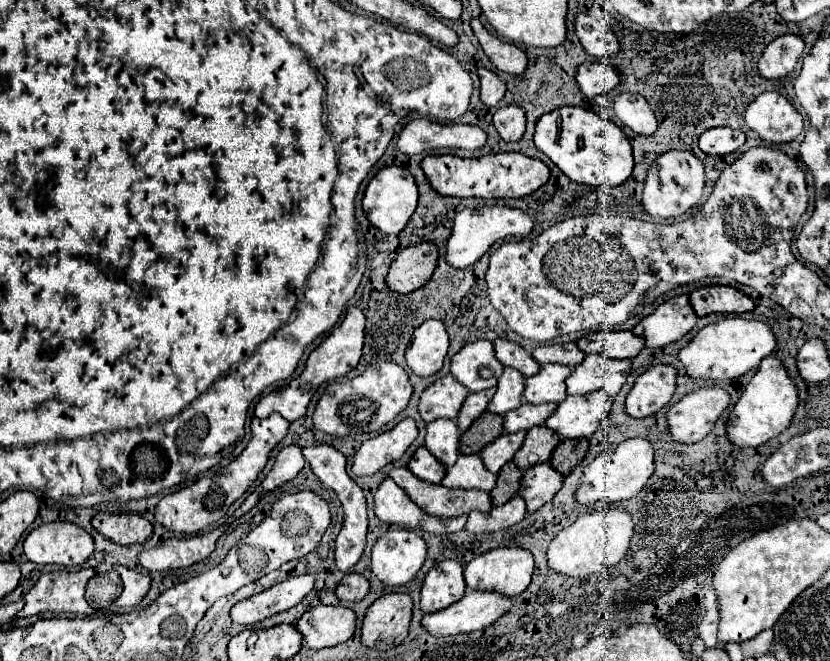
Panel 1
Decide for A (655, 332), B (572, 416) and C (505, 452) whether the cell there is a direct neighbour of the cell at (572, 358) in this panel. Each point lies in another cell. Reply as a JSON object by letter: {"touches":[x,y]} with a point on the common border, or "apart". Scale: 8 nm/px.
{"A":"apart","B":"apart","C":"apart"}

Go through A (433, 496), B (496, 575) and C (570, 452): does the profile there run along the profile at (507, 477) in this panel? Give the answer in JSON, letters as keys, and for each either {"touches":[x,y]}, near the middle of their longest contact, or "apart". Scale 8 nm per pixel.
{"A":{"touches":[490,498]},"B":"apart","C":"apart"}

